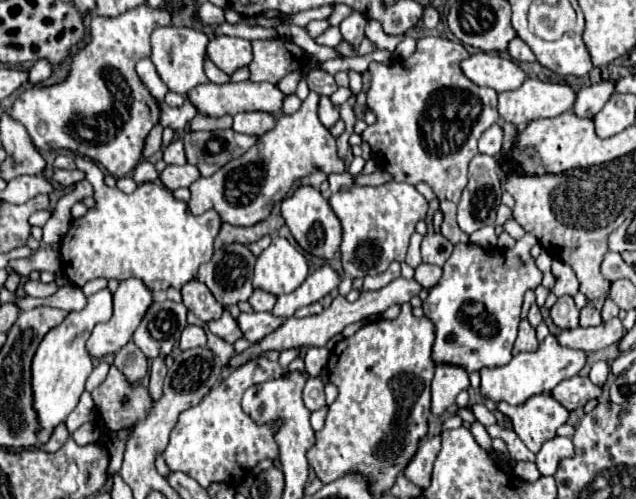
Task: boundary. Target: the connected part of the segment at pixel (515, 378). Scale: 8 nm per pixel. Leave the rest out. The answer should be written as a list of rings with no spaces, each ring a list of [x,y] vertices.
[[[548,335],[540,343],[538,351],[534,351],[534,353],[518,353],[504,367],[480,369],[480,377],[482,377],[480,393],[482,393],[482,397],[490,399],[492,403],[504,401],[504,403],[510,403],[510,405],[520,405],[526,399],[530,399],[532,395],[550,393],[562,379],[570,379],[570,377],[578,375],[578,371],[584,367],[584,363],[586,363],[586,353],[584,351],[562,347],[562,345],[558,345],[556,337]]]

